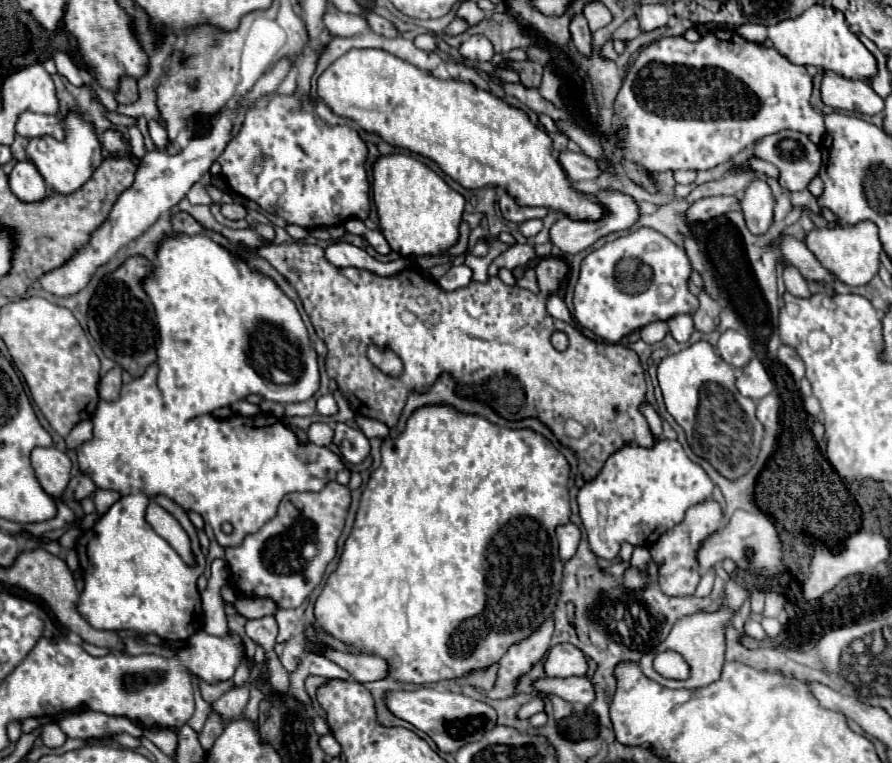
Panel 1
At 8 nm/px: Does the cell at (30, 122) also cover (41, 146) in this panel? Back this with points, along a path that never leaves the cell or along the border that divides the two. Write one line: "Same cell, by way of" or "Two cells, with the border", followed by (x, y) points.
Two cells, with the border (30, 139), (35, 139), (36, 137), (50, 136), (57, 140), (64, 140), (65, 127), (63, 124), (63, 120)

